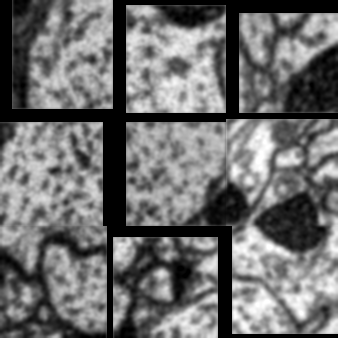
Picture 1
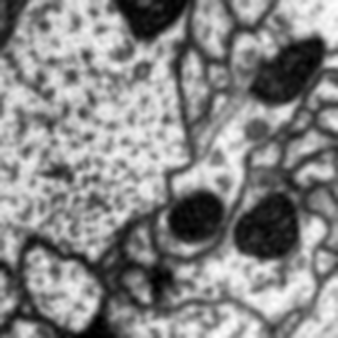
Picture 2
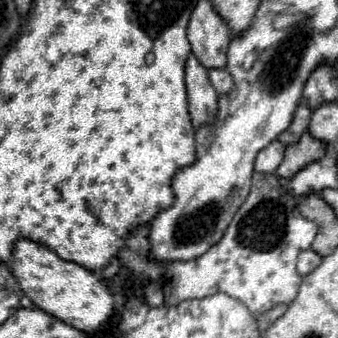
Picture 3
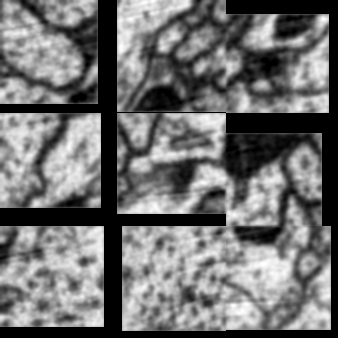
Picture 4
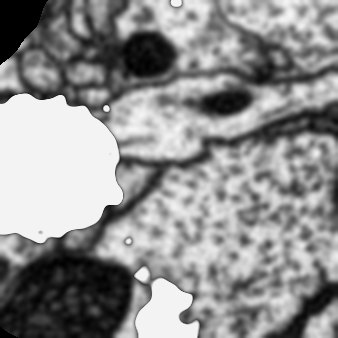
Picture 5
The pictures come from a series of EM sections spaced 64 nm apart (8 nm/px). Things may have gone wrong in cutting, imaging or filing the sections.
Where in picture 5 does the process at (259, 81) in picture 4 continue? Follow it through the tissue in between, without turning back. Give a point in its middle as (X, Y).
(278, 57)

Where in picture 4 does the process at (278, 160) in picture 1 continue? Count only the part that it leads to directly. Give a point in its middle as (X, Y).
(168, 40)

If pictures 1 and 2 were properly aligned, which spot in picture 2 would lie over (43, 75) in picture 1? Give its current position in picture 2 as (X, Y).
(6, 86)

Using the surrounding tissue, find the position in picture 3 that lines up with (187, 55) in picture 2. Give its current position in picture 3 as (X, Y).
(187, 56)

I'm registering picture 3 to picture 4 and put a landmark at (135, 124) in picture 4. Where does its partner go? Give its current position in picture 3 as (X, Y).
(233, 14)

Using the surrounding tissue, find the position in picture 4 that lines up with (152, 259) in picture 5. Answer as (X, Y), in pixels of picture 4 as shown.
(234, 198)

